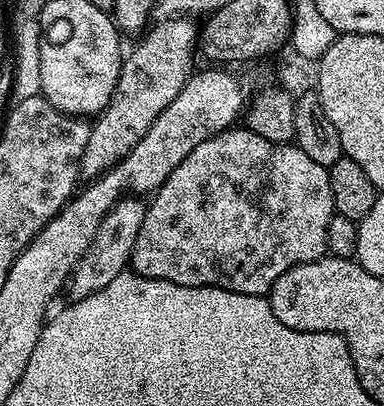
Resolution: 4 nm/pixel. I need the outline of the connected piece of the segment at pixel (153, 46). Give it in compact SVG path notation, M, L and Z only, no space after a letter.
M185 16L162 19L151 24L141 38L143 41L131 53L129 50L125 54L116 91L90 126L88 147L84 147L80 166L83 178L100 177L112 166L120 164L128 151L132 151L132 147L136 147L144 135L148 135L148 127L156 123L160 111L164 111L168 103L180 95L184 83L195 72L194 53L196 57L200 45L199 26L194 26L190 21L193 20Z

